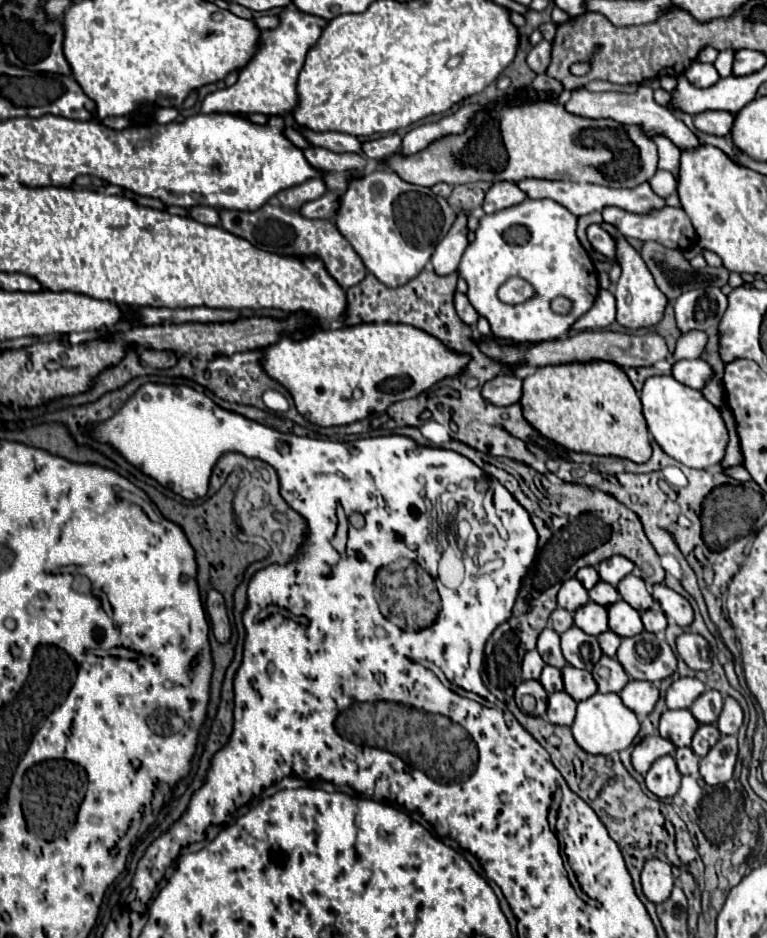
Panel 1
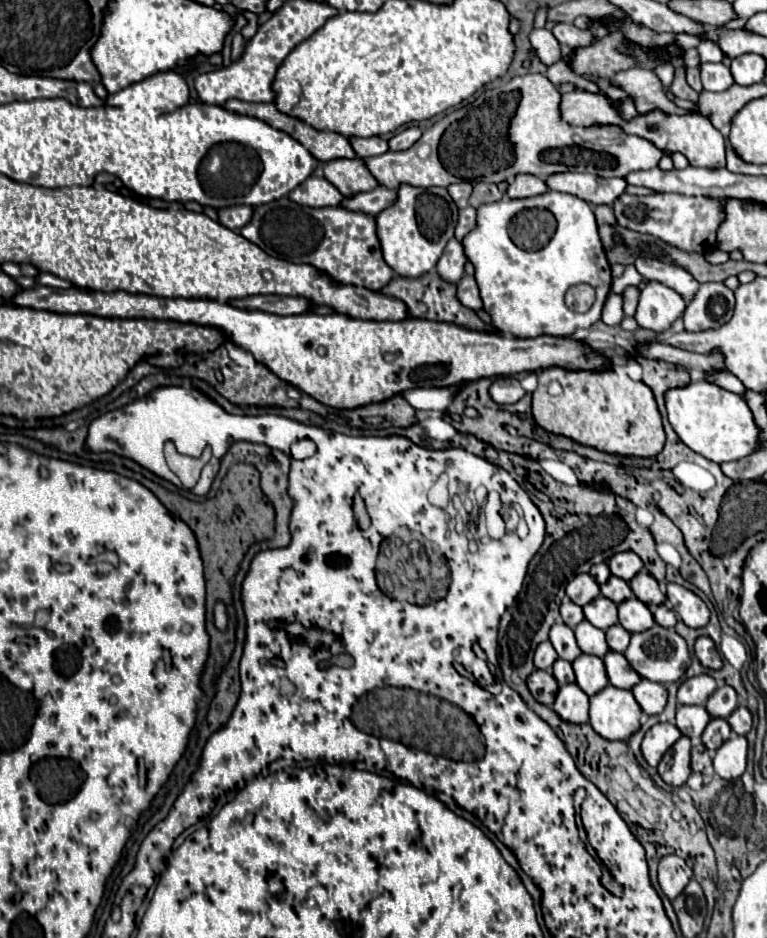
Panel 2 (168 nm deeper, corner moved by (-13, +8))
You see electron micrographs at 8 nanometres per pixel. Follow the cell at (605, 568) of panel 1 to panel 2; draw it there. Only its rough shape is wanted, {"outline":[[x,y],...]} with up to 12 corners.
{"outline":[[618,552],[608,560],[610,572],[632,580],[642,570],[634,552]]}

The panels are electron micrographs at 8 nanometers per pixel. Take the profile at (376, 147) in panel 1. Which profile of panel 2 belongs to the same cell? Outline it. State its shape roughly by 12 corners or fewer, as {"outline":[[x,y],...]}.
{"outline":[[410,126],[390,140],[390,150],[408,150],[422,130]]}

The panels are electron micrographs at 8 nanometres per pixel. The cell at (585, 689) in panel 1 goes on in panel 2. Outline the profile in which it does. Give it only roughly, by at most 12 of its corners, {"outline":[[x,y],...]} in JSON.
{"outline":[[602,658],[572,662],[576,684],[588,696],[608,686]]}

